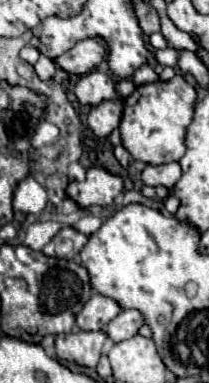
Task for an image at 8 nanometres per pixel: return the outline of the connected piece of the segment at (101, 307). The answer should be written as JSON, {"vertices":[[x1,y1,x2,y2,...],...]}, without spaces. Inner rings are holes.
{"vertices":[[94,294,76,316,76,326,80,330,104,330,106,324,120,314,120,310,122,308,112,302,112,298]]}

